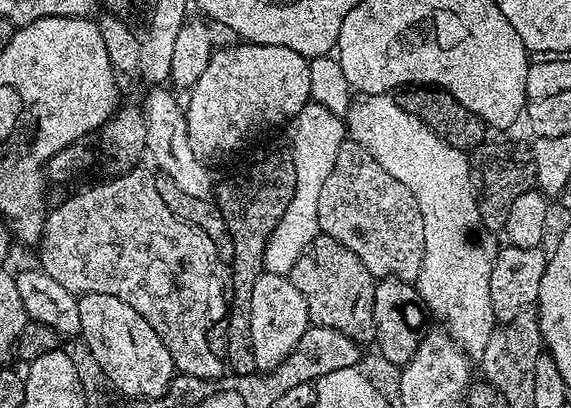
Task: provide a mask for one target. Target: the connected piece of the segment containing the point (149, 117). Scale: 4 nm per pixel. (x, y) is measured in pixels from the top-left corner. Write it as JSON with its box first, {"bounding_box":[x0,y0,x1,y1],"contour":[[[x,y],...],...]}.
{"bounding_box":[142,86,214,200],"contour":[[[152,86],[148,92],[148,101],[142,104],[144,113],[144,121],[146,122],[146,152],[158,167],[164,171],[163,175],[170,181],[174,182],[174,186],[178,186],[178,190],[182,190],[182,194],[187,196],[189,200],[208,200],[214,192],[214,179],[208,173],[205,161],[198,154],[194,154],[194,150],[190,150],[190,134],[188,133],[188,117],[185,109],[171,96],[173,93],[164,86]]]}

